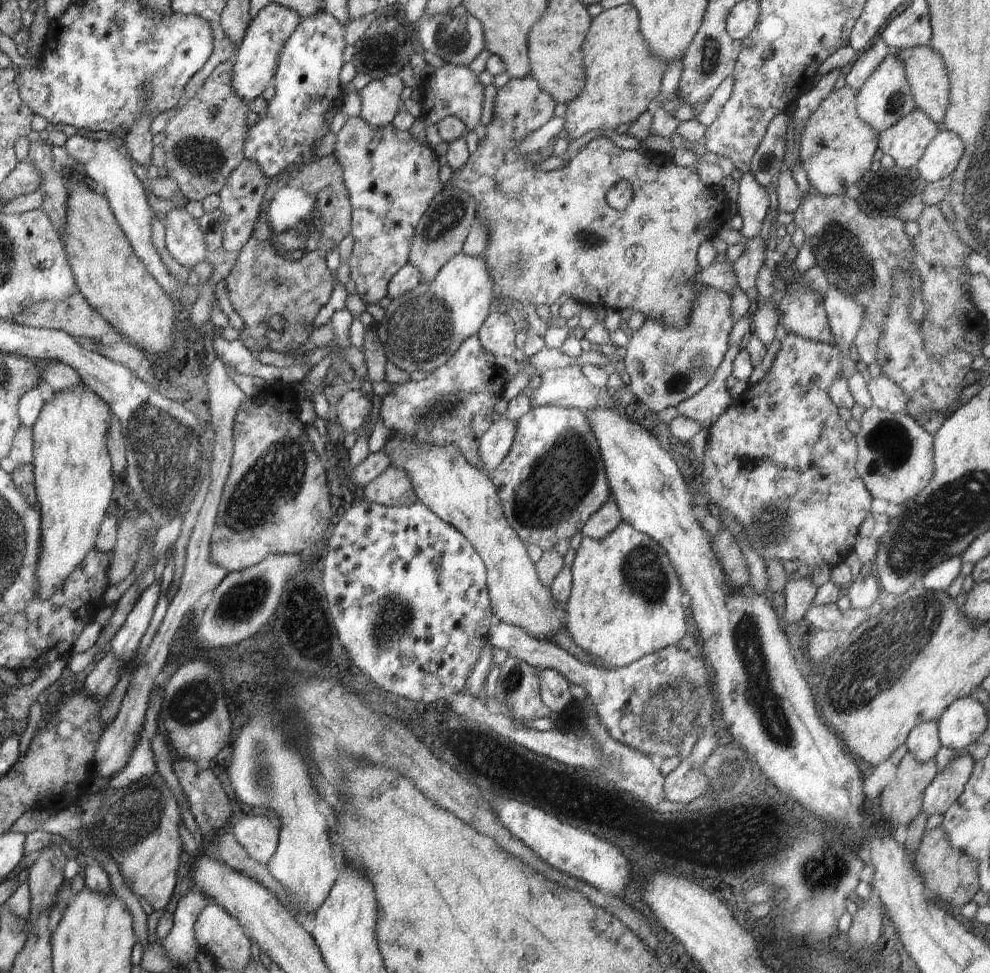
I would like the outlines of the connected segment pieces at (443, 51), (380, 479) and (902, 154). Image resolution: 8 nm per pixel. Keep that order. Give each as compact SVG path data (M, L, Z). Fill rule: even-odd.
M462 5L445 14L433 16L424 14L418 22L418 34L422 47L427 52L438 56L444 63L470 65L479 53L486 49L482 24Z
M391 465L362 491L367 502L386 507L406 507L419 502L405 473Z
M916 108L892 129L878 135L879 148L891 156L898 167L916 169L926 148L938 134L937 124Z

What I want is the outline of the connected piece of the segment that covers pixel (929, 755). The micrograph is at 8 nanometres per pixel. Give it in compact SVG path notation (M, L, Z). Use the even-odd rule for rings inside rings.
M926 722L916 726L909 733L905 744L916 762L926 763L933 760L942 747L937 722Z

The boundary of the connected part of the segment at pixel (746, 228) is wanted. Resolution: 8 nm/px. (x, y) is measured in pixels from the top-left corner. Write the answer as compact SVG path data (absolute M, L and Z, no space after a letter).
M744 173L740 180L739 192L736 196L738 215L743 219L741 234L743 240L759 236L762 224L769 212L769 194L751 173Z

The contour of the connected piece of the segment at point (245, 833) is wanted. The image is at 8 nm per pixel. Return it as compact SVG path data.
M249 812L246 818L234 824L231 834L236 842L246 850L248 856L260 865L268 865L279 844L279 829L275 826L275 822L265 816L253 816Z

